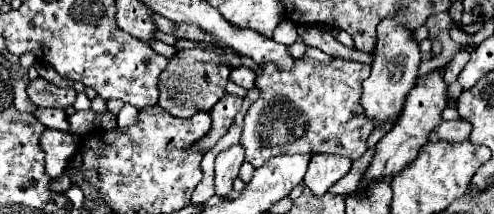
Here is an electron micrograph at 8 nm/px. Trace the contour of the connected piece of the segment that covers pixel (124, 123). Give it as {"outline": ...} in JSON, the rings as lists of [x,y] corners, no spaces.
{"outline":[[[125,103],[123,108],[117,115],[117,126],[119,128],[125,128],[128,126],[132,126],[136,123],[136,118],[138,116],[139,109],[136,107]]]}

